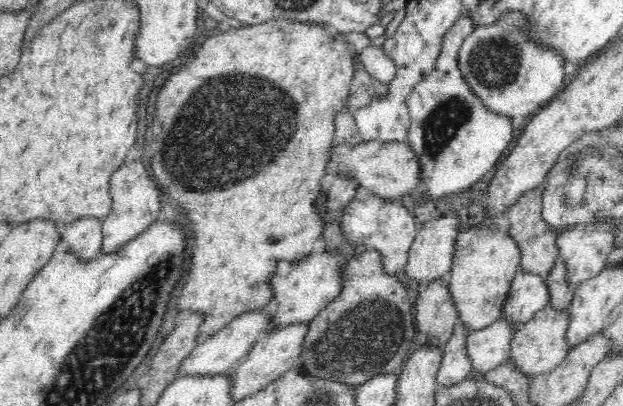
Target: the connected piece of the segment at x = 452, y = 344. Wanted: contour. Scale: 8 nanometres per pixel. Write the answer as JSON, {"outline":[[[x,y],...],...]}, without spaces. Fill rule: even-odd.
{"outline":[[[457,323],[452,337],[443,345],[443,357],[437,372],[437,384],[456,384],[475,374],[472,361],[467,353],[468,336],[472,328]]]}

